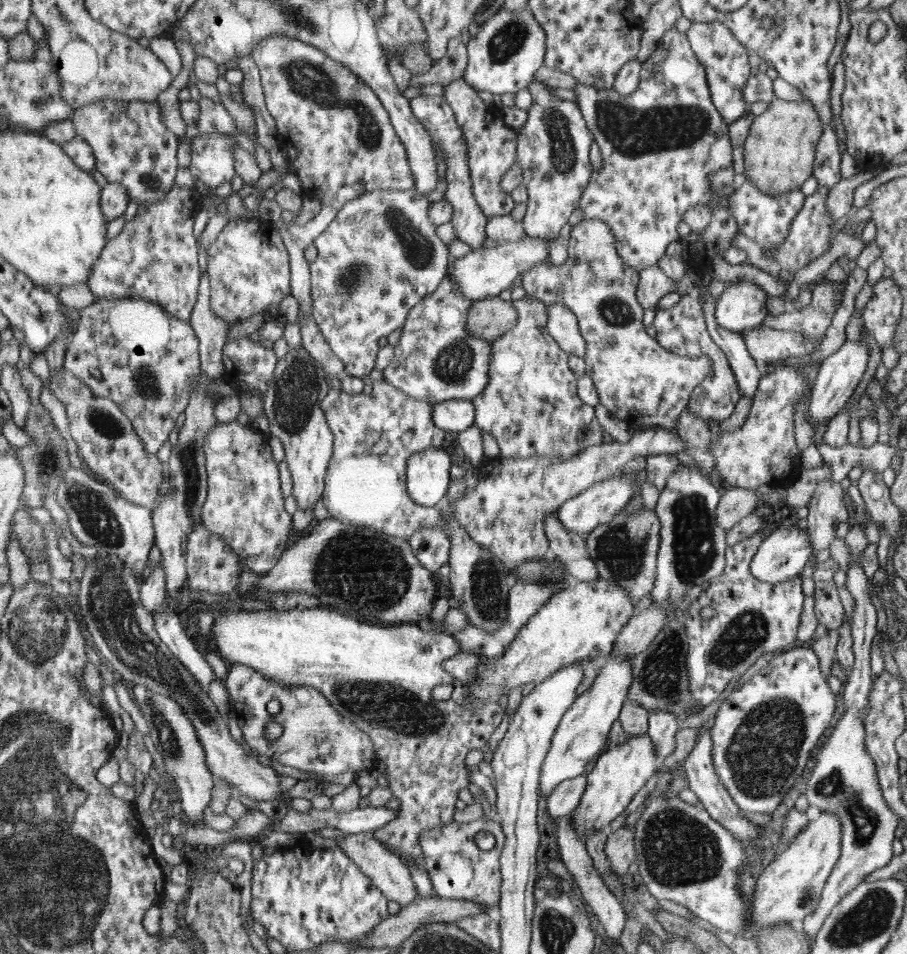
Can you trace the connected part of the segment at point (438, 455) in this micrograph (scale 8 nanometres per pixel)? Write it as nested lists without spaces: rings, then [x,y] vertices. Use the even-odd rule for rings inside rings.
[[[430,448],[410,458],[410,498],[419,506],[437,507],[450,486],[450,456],[441,448]]]

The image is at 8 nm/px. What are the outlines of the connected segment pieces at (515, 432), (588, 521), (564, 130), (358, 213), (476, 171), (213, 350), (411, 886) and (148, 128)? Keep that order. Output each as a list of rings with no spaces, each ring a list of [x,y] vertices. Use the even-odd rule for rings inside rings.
[[[525,296],[512,301],[520,316],[514,328],[493,342],[490,381],[485,392],[470,401],[476,408],[475,426],[490,433],[500,447],[500,458],[568,458],[577,457],[582,450],[602,444],[602,426],[596,422],[594,409],[580,397],[577,375],[569,366],[569,353],[549,333],[549,309],[541,299]]]
[[[626,474],[615,475],[605,482],[593,485],[585,493],[570,498],[570,501],[564,502],[557,511],[558,522],[562,522],[562,526],[568,528],[568,532],[576,532],[576,534],[586,537],[597,526],[612,521],[618,514],[622,513],[633,494],[633,485],[625,476]]]
[[[535,81],[527,88],[534,103],[526,111],[526,124],[518,128],[518,165],[522,167],[523,184],[529,194],[524,230],[532,239],[556,239],[570,214],[579,207],[590,182],[592,136],[576,103],[558,100],[549,94],[552,87]]]
[[[416,188],[410,190],[372,190],[369,193],[361,194],[360,197],[355,198],[353,201],[346,202],[337,211],[332,223],[322,233],[318,234],[316,240],[314,240],[317,248],[317,257],[314,259],[314,262],[309,263],[313,318],[316,320],[322,336],[324,336],[324,340],[328,343],[330,349],[332,349],[332,352],[336,353],[336,356],[344,363],[346,373],[352,377],[368,375],[368,372],[374,366],[374,358],[378,354],[378,340],[384,338],[384,336],[388,336],[388,334],[392,334],[394,330],[403,327],[408,320],[408,312],[412,312],[414,306],[420,304],[425,297],[432,294],[448,273],[449,261],[452,257],[449,253],[448,246],[436,234],[437,226],[432,222],[432,218],[430,218],[430,206],[431,203],[428,202],[426,196],[416,190]]]
[[[463,79],[444,85],[443,98],[449,100],[456,121],[465,132],[469,146],[469,168],[473,178],[473,194],[486,218],[510,215],[515,206],[511,193],[502,189],[505,174],[516,164],[516,132],[506,126],[502,114],[494,114],[490,106]]]
[[[202,272],[201,296],[197,298],[196,308],[189,321],[201,341],[201,368],[204,376],[212,380],[222,379],[224,377],[222,350],[232,324],[224,322],[220,316],[212,312],[209,275],[206,272]]]
[[[371,833],[345,834],[342,839],[336,841],[336,846],[373,879],[373,882],[382,891],[386,899],[398,902],[401,907],[408,906],[410,902],[416,901],[418,896],[417,887],[413,882],[413,875],[409,867],[406,866],[400,856],[387,849]]]
[[[100,100],[73,110],[72,122],[77,136],[84,137],[93,147],[97,169],[107,182],[126,186],[129,200],[136,204],[156,204],[176,182],[176,148],[178,140],[160,122],[160,105],[154,102],[122,102]]]

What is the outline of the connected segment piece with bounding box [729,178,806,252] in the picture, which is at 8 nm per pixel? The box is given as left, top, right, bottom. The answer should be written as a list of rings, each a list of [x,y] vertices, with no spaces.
[[[746,178],[729,201],[730,209],[733,210],[734,217],[738,222],[739,233],[754,240],[764,252],[776,247],[776,245],[783,244],[784,240],[789,237],[794,217],[798,215],[800,209],[804,206],[806,196],[800,189],[780,194],[780,196],[770,196],[765,194],[756,183],[750,182]]]

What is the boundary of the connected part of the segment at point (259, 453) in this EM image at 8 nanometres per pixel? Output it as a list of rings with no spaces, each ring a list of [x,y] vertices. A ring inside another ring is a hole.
[[[238,421],[219,422],[205,439],[206,470],[208,476],[208,498],[201,510],[201,522],[206,529],[220,535],[237,553],[242,565],[255,574],[268,573],[280,561],[286,549],[286,542],[292,532],[292,516],[284,512],[284,498],[278,480],[278,466],[266,438],[248,430]]]

